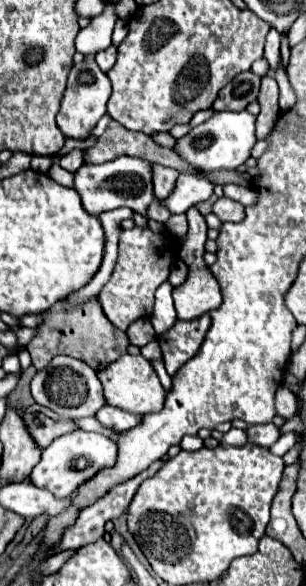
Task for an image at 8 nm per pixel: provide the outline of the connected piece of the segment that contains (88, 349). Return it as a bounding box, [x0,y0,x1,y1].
[28,299,130,371]

